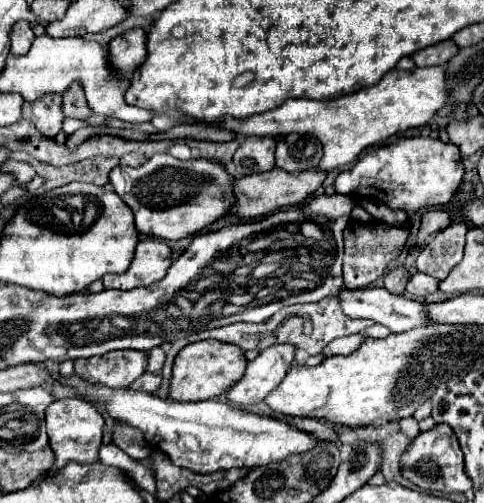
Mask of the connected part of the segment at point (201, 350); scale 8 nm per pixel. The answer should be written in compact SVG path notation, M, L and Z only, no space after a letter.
M198 341L186 345L174 359L170 389L168 395L174 401L208 401L224 395L242 375L246 369L244 351L236 345L222 343L222 341Z

